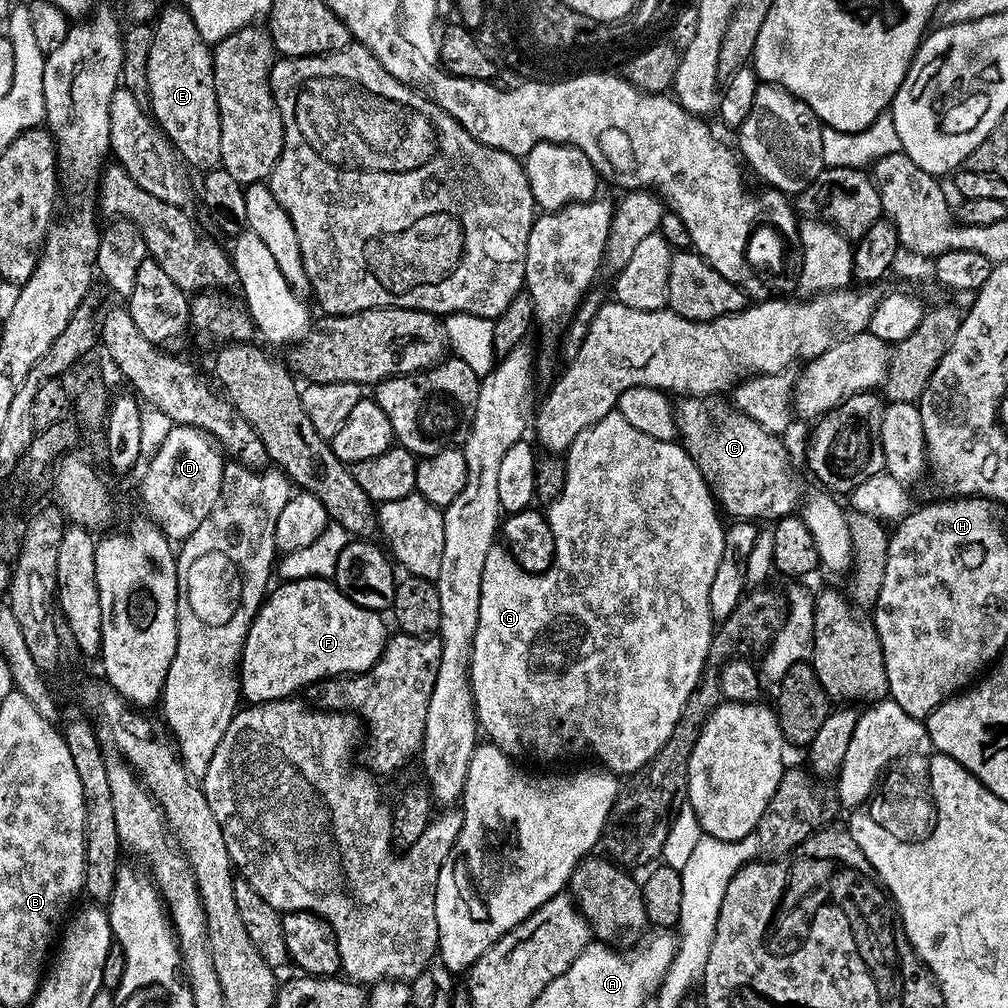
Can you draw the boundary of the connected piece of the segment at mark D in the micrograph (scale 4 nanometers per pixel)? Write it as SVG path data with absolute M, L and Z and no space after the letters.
M173 424L154 453L147 457L148 469L140 480L143 515L159 526L169 541L182 542L214 510L220 500L226 456L216 440L194 425Z

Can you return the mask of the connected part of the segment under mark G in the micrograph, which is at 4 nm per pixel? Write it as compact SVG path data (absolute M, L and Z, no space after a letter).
M615 410L608 412L606 418L602 418L598 422L594 422L589 428L584 428L578 434L578 438L574 438L574 442L569 446L566 455L563 457L564 470L566 478L562 490L558 494L558 498L547 505L546 515L548 517L548 525L554 536L554 558L552 564L545 572L537 572L535 574L524 571L516 559L508 553L507 547L493 546L490 554L486 554L486 566L482 570L482 590L480 591L480 605L478 606L478 626L476 633L472 639L472 652L468 662L468 679L472 690L472 705L476 712L476 722L481 733L484 732L491 743L497 744L507 756L513 758L521 758L520 756L537 756L540 760L556 760L559 756L564 756L567 752L589 752L592 756L597 756L601 760L603 767L613 774L631 774L636 769L641 768L646 762L650 762L650 758L654 758L658 754L658 750L662 750L662 746L666 742L666 738L670 738L670 734L674 730L674 726L678 722L678 718L682 714L682 706L686 706L686 698L690 698L690 690L694 690L694 686L700 681L704 675L705 667L708 663L708 651L712 645L712 637L714 635L714 621L710 614L710 586L714 582L714 573L718 570L718 562L722 562L722 546L724 545L724 534L726 531L725 525L720 525L718 506L714 501L712 489L708 487L708 483L704 481L704 476L698 470L698 466L694 462L694 458L690 458L690 454L684 449L683 443L676 440L659 440L658 438L650 438L650 434L642 434L642 430L634 430L634 426L630 426L630 422L626 422L626 418L622 418L622 414Z

